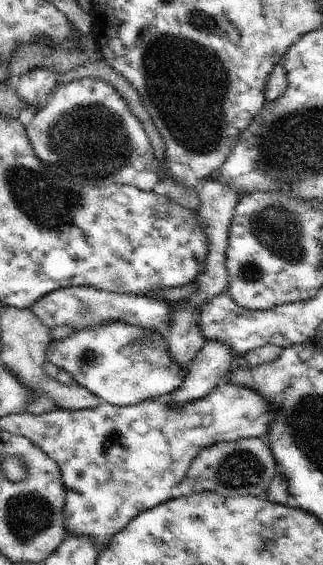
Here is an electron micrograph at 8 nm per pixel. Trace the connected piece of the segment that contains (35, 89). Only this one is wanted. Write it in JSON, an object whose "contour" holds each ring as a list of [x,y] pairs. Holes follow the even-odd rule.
{"contour":[[[31,69],[31,71],[20,76],[17,82],[17,95],[21,103],[25,103],[29,110],[37,113],[43,107],[43,99],[53,91],[60,78],[53,69]],[[40,105],[40,109],[37,109]]]}

